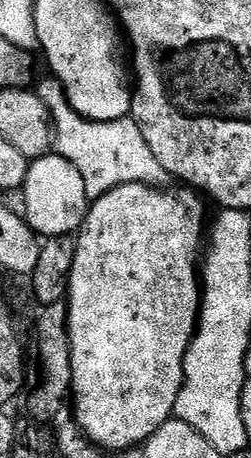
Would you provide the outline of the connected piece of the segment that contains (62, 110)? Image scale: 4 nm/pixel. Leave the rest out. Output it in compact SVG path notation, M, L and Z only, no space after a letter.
M47 78L42 85L40 84L37 85L36 91L38 97L46 103L50 111L50 119L54 126L53 147L56 149L57 155L62 156L68 162L72 162L72 166L76 166L76 170L80 170L80 174L84 178L86 193L92 202L102 197L105 192L111 192L112 189L125 184L162 186L165 185L164 182L167 183L168 177L164 166L160 166L160 162L156 162L152 150L148 150L148 142L144 142L144 134L140 134L140 126L133 118L113 120L112 122L86 120L68 102L66 91L63 90L62 85L57 80Z

